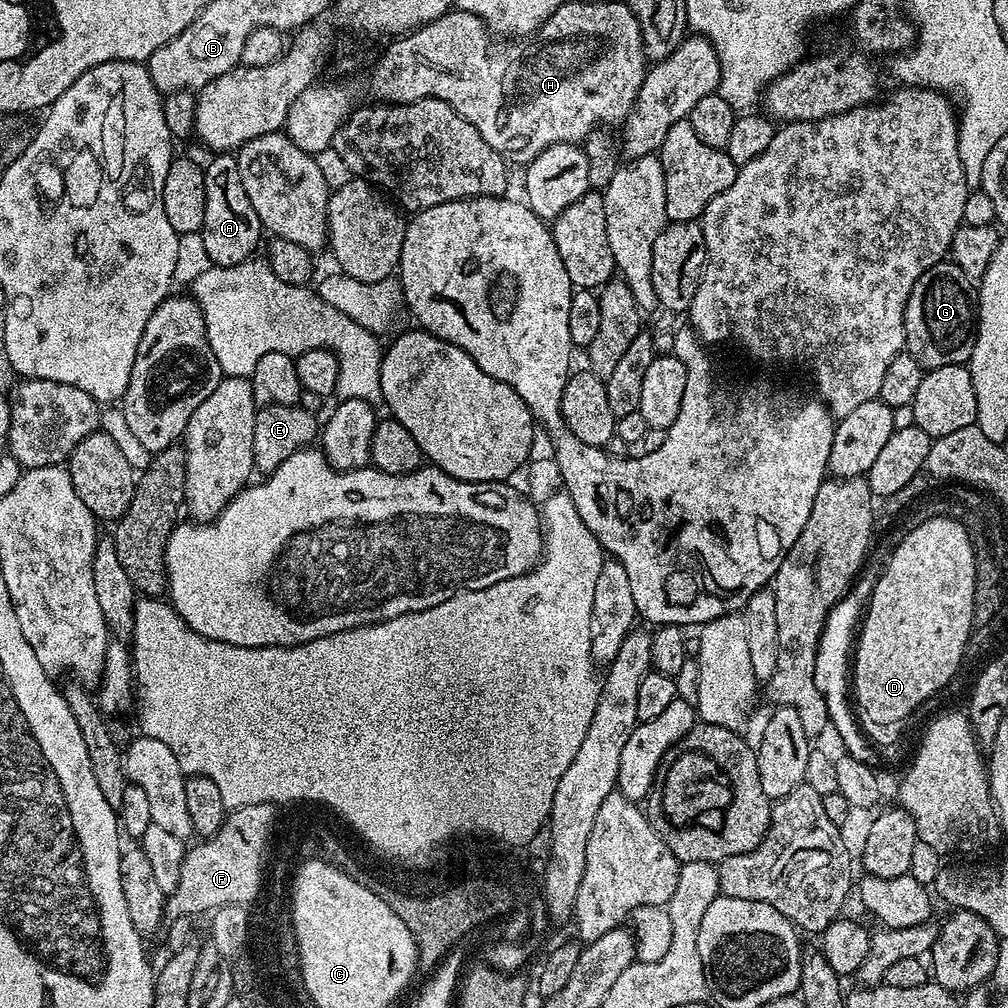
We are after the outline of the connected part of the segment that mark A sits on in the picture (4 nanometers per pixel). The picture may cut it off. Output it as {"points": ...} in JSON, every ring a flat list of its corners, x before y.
{"points":[[216,154,206,164,206,214,204,225,199,234,209,255,212,266,225,268,238,266,242,262,253,259,257,255,256,247,260,244,262,225,258,218,258,210,250,203,246,189,242,186,242,177,238,175,238,162,235,155]]}

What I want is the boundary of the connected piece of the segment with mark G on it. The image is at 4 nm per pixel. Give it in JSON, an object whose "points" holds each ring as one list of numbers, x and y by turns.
{"points":[[954,262,930,266,930,270,914,282,914,290,906,304,905,349,925,370,938,366,967,365,976,341,977,319,974,281]]}

